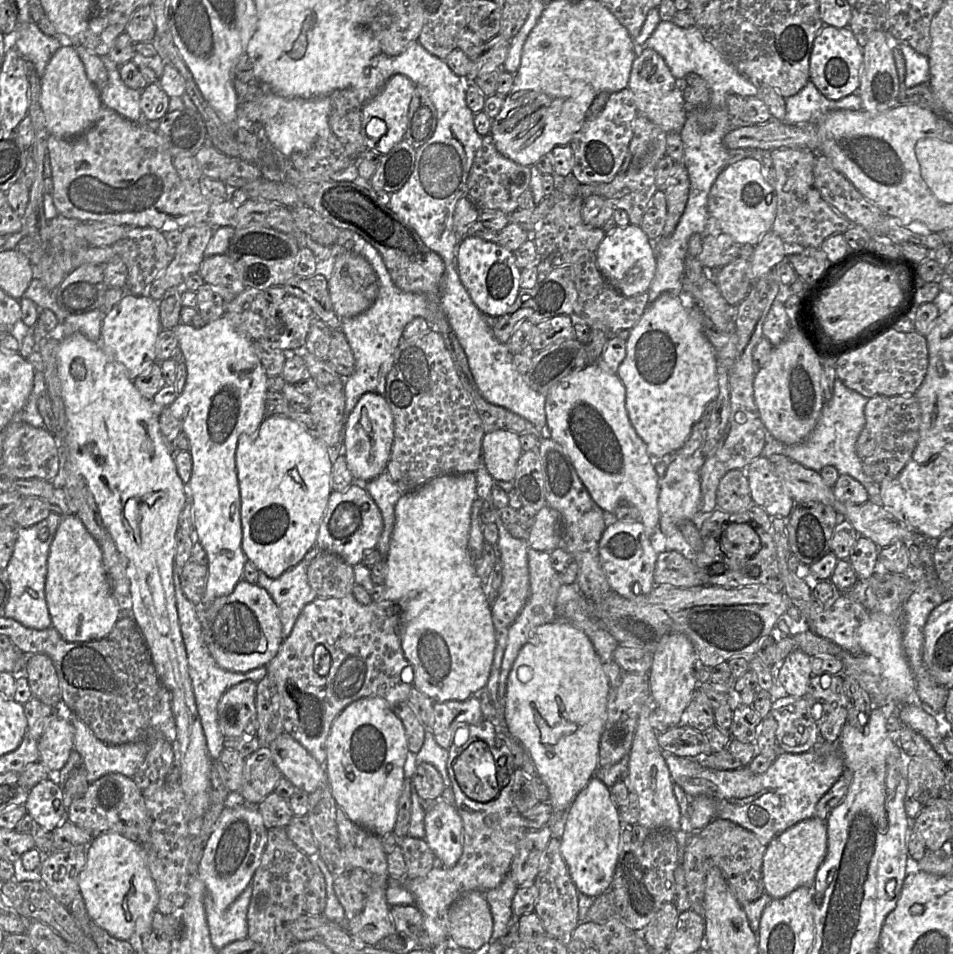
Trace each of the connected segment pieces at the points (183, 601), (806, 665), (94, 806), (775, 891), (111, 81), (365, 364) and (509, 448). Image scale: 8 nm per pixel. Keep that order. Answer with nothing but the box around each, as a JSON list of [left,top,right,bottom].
[[173,564,268,761],[776,649,812,697],[67,773,152,845],[762,816,826,899],[100,56,145,123],[303,229,427,424],[482,430,522,481]]

